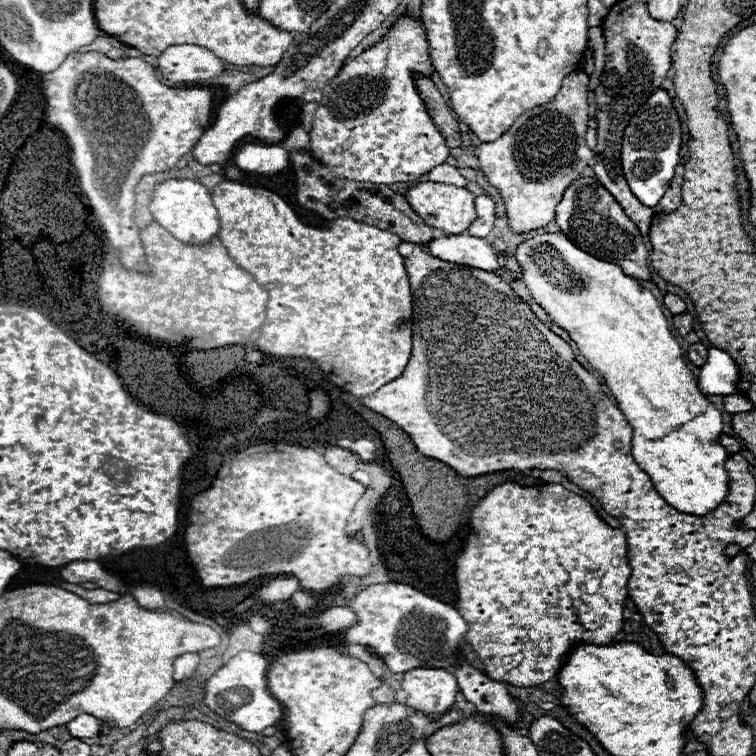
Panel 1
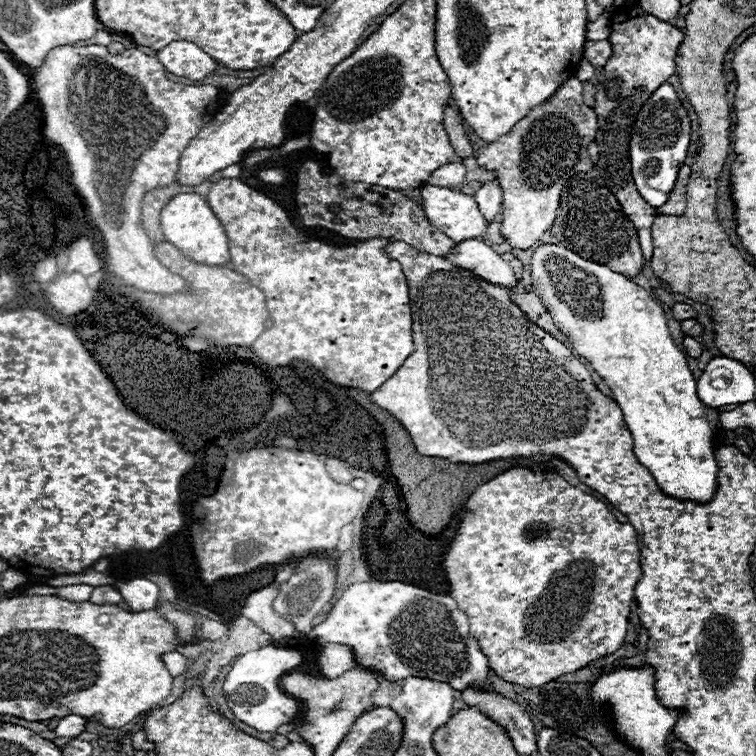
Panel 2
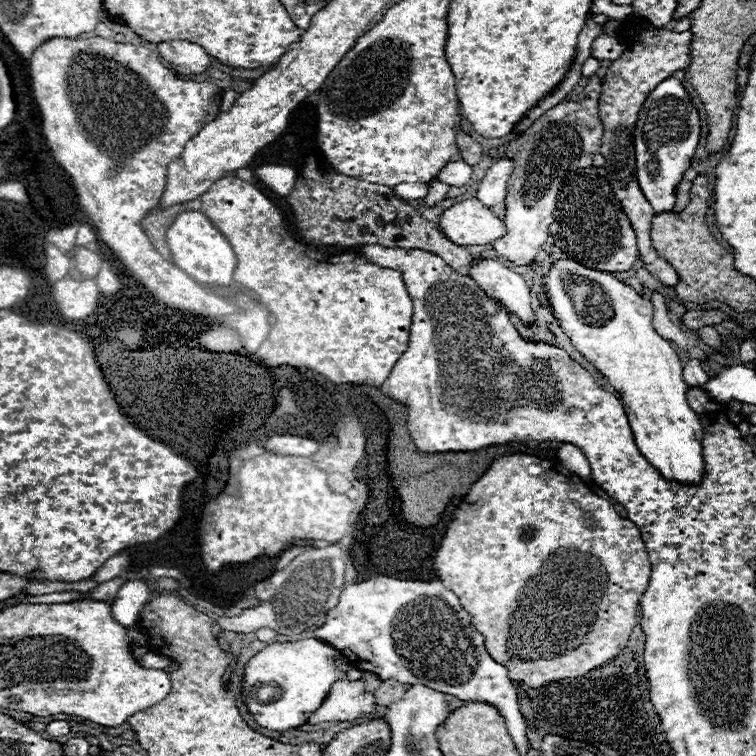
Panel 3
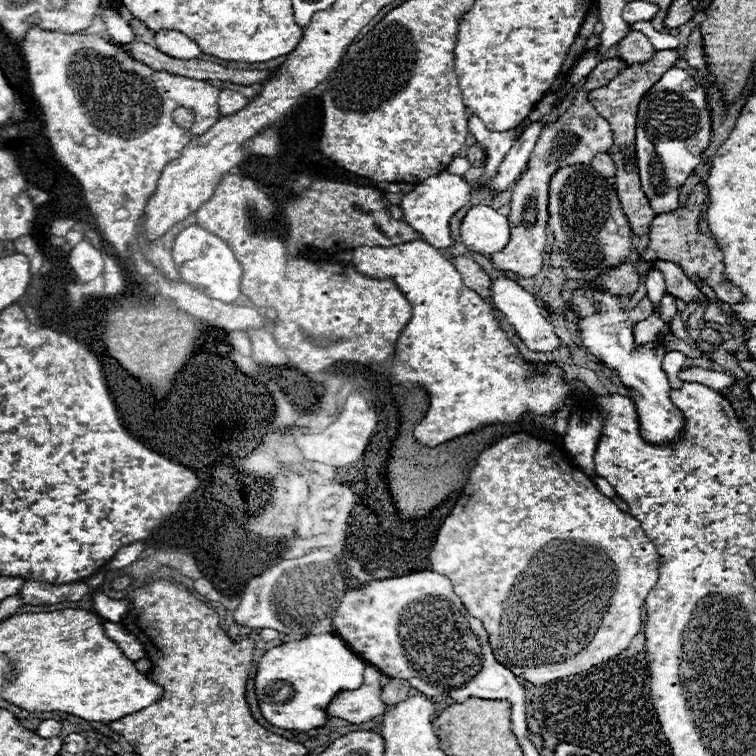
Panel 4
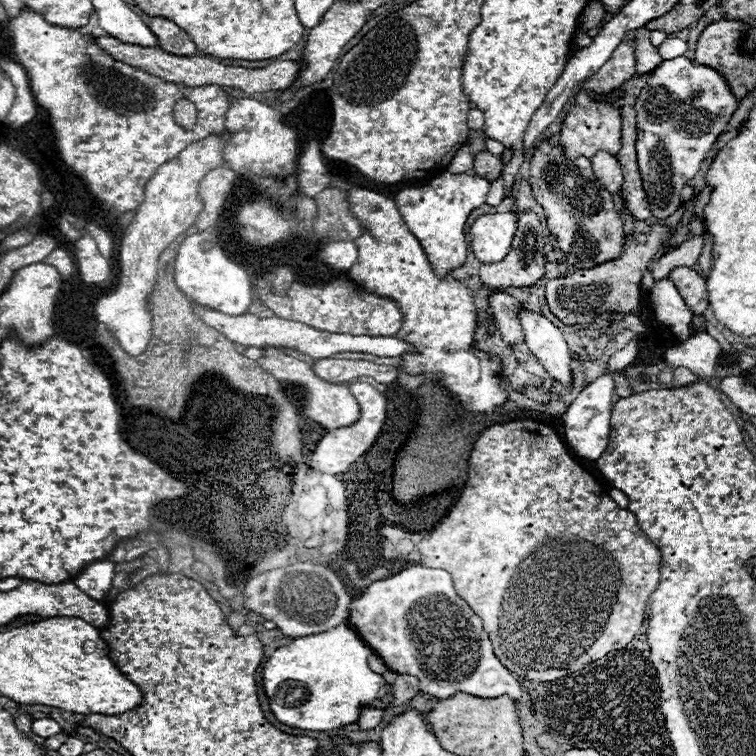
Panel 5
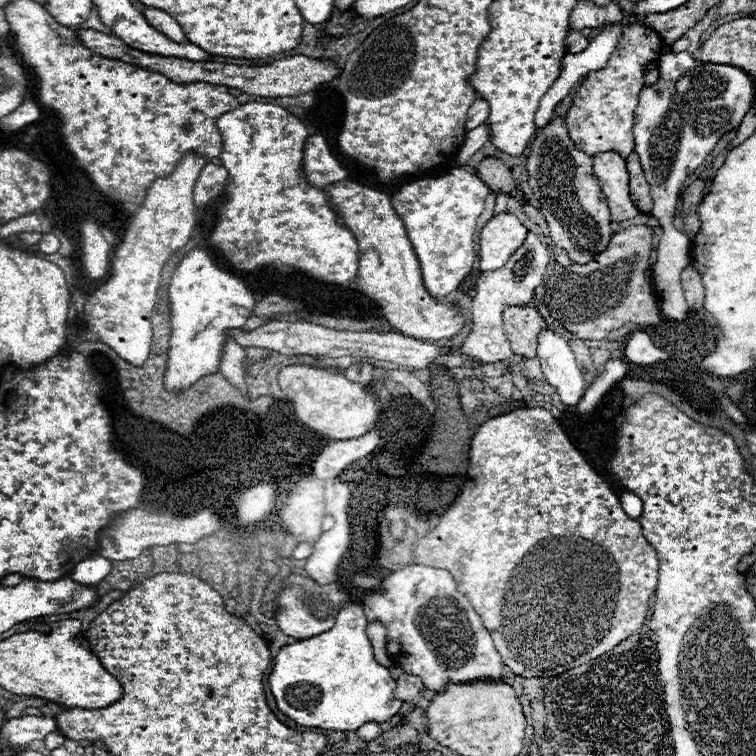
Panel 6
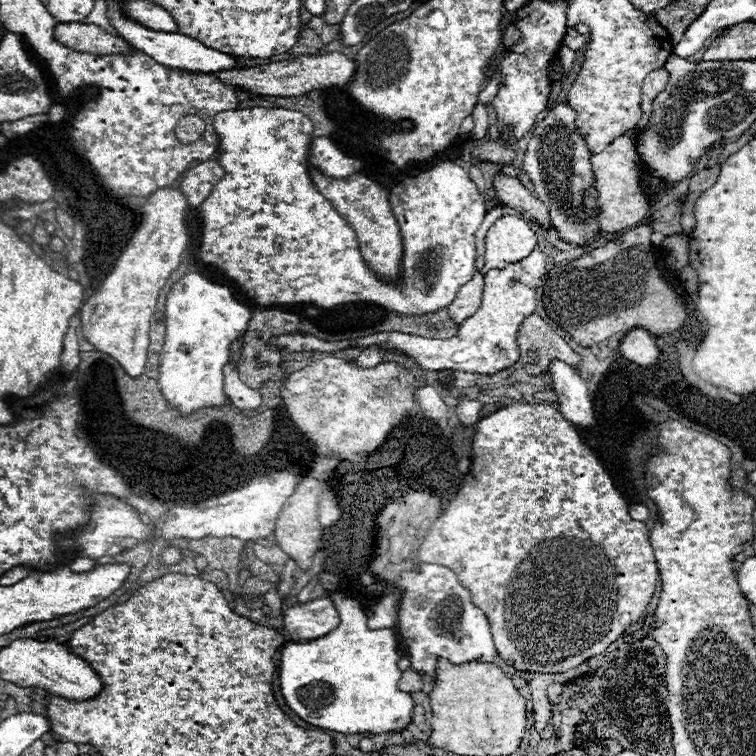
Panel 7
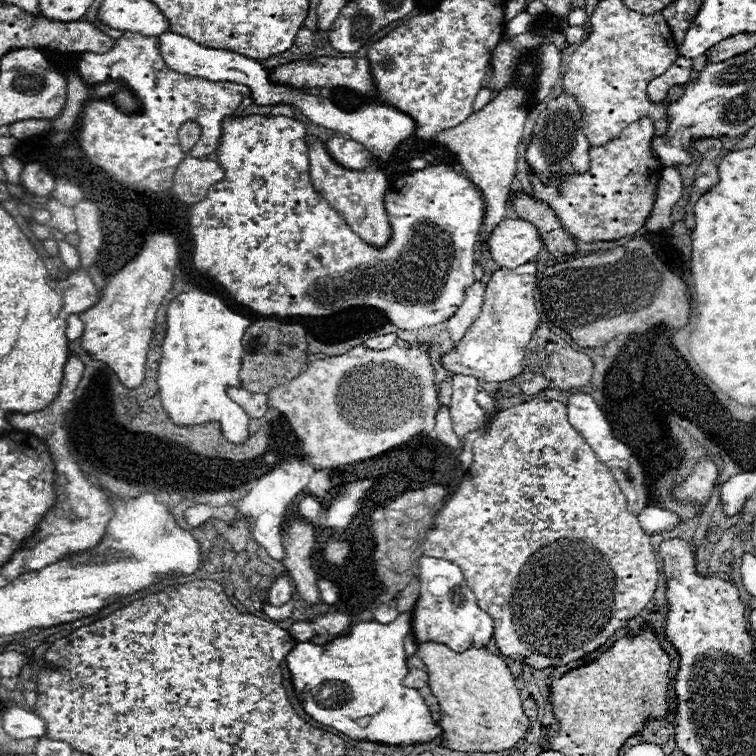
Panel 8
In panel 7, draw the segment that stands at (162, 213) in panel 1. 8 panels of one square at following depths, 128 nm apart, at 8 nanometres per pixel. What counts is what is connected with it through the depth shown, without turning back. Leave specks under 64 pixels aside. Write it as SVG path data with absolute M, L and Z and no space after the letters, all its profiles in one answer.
M190 272L172 286L166 298L166 342L160 358L158 384L164 398L180 414L226 402L222 368L230 360L230 342L246 330L250 316L250 306L238 300L230 286L212 282L202 272Z

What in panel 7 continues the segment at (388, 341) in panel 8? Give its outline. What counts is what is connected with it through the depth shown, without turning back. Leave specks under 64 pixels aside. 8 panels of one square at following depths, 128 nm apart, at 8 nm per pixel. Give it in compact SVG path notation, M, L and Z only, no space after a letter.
M362 350L360 356L356 358L356 366L360 368L374 368L382 362L384 352L382 350Z

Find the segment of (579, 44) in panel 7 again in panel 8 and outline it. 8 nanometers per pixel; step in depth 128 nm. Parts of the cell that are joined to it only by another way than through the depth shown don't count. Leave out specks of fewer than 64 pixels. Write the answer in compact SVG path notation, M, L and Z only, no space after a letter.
M566 26L562 30L562 34L564 34L568 44L580 44L584 40L584 36L586 36L586 28L584 26Z

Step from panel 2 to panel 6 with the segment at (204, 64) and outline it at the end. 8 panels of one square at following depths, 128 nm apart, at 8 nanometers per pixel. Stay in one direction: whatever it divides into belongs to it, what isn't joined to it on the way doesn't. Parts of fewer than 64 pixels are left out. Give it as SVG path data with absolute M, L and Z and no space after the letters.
M146 8L144 18L148 20L148 24L152 28L156 28L164 36L168 36L172 42L176 42L176 44L186 44L188 42L188 38L184 36L184 30L180 28L180 24L172 16L168 16L166 12L162 12L158 8Z

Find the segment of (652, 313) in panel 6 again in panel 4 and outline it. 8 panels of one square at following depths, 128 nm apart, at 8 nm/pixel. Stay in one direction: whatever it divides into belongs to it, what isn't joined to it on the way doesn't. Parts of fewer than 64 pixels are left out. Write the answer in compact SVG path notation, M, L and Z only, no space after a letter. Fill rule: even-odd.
M698 184L690 192L688 202L684 204L684 208L678 208L678 210L668 212L668 214L658 214L652 220L652 224L650 224L650 242L648 242L648 250L644 252L644 258L646 260L658 258L658 260L674 262L688 276L702 278L714 290L714 294L718 298L722 298L722 302L738 304L738 302L742 302L744 294L738 286L724 280L724 254L722 254L722 250L718 248L718 244L710 236L698 232L698 216L700 216L702 208L704 208L704 202L708 198L708 190L702 188L702 186L704 184ZM624 262L622 266L610 270L608 274L604 274L602 278L596 278L594 282L612 290L612 294L616 296L626 296L626 294L632 294L636 290L636 266Z

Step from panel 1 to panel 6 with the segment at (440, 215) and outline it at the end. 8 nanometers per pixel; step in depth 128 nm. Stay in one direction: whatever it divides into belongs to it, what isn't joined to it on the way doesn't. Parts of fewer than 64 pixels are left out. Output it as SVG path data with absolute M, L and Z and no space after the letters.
M508 212L492 216L480 230L480 270L498 270L508 262L508 256L522 246L526 226Z

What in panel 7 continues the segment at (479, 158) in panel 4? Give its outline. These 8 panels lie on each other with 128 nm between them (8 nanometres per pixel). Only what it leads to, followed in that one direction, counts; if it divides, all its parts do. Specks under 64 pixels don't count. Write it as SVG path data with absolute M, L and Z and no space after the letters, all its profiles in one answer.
M496 174L494 176L494 190L496 190L496 196L506 206L522 212L532 222L538 222L542 226L550 226L548 208L538 198L534 198L530 194L530 190L520 184L518 178L512 178L506 174Z

